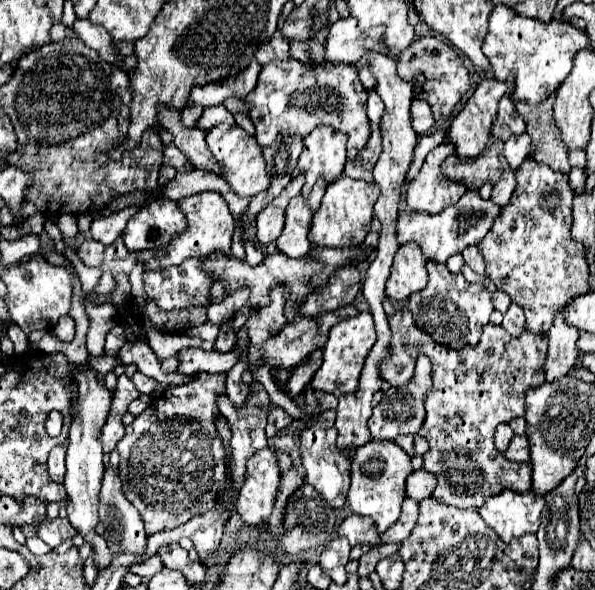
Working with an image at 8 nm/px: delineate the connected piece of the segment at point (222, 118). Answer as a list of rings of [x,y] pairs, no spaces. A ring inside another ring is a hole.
[[[221,104],[221,106],[211,106],[207,110],[203,110],[203,116],[197,120],[197,128],[201,130],[211,130],[213,126],[227,122],[227,124],[235,124],[233,114]]]

